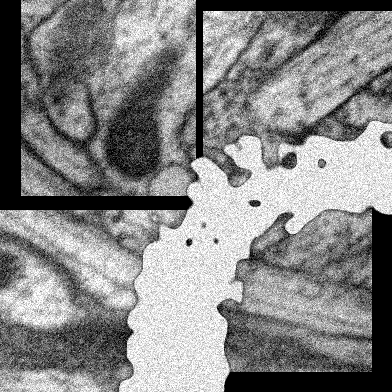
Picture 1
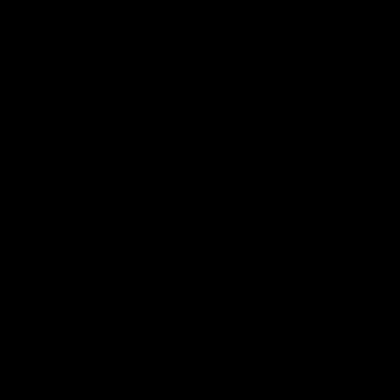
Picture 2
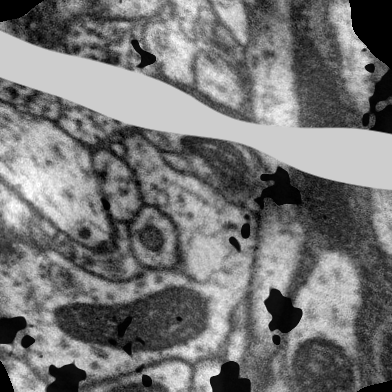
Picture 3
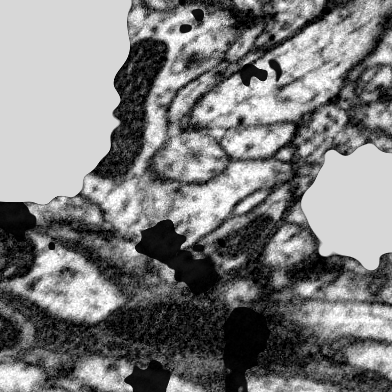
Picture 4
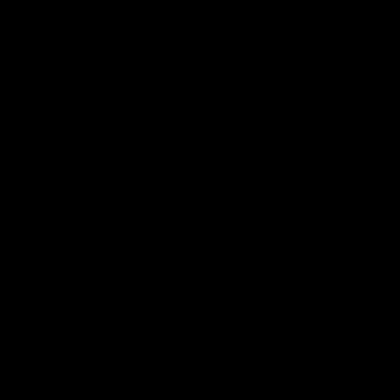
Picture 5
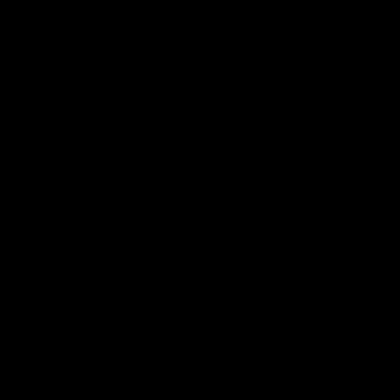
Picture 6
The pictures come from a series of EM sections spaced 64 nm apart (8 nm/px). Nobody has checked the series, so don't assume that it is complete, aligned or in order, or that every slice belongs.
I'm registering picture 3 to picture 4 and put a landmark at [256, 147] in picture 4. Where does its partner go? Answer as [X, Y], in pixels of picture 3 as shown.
[122, 181]

